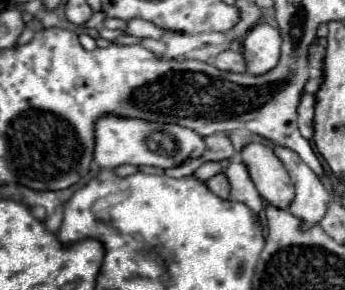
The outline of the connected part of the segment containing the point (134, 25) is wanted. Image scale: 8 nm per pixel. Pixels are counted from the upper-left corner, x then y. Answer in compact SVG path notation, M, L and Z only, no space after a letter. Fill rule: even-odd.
M131 19L125 27L123 27L123 33L125 35L133 35L133 37L151 37L151 39L157 39L155 35L163 35L163 29L157 29L153 23L149 21L143 21L143 19Z

